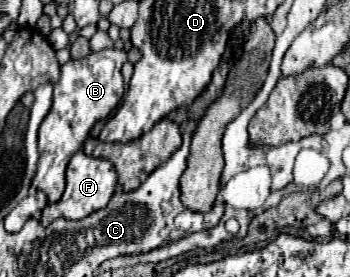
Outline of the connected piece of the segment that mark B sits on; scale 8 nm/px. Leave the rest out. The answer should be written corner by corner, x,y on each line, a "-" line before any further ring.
104,49
100,53
90,53
84,59
68,61
62,65
62,75
54,83
54,101
50,113
44,117
38,129
38,169
32,179
32,187
44,191
50,203
56,203
64,193
64,171
70,157
82,149
92,125
106,119
120,103
124,95
124,83
120,67
126,61
126,53
118,49

